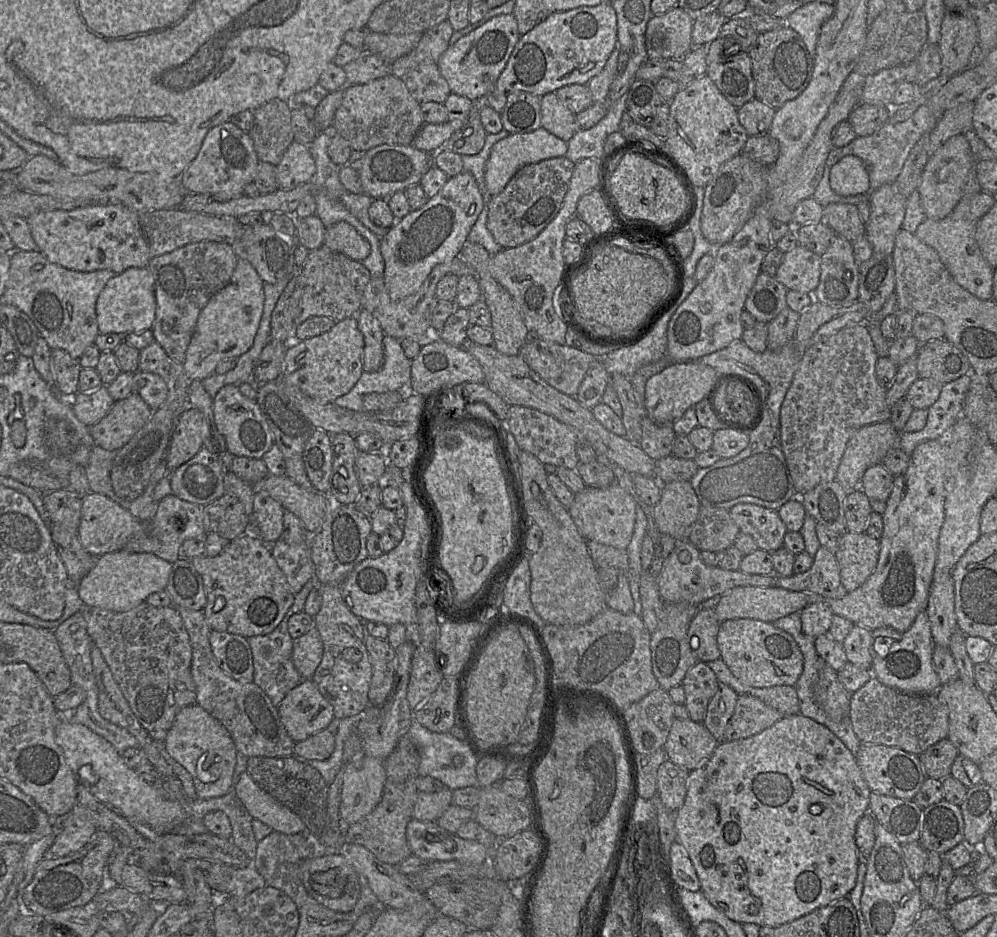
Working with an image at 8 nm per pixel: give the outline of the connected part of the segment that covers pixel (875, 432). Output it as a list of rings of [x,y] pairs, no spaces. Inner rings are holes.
[[[890,420],[860,428],[846,446],[837,481],[849,492],[860,489],[867,469],[882,464],[886,455],[899,447],[900,436]]]

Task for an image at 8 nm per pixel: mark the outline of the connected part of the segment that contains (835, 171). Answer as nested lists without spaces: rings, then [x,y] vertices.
[[[846,156],[830,172],[830,186],[840,196],[870,193],[870,177],[864,161],[857,156]]]

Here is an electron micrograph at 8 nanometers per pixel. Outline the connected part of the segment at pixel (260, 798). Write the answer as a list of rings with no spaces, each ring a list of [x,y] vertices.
[[[243,772],[232,789],[252,818],[284,834],[296,834],[306,828],[299,816],[260,788],[248,772]]]

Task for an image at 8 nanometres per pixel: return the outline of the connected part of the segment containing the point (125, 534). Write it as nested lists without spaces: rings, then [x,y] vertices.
[[[89,493],[82,497],[81,519],[77,536],[83,548],[96,558],[122,550],[127,541],[144,527],[145,524],[142,521],[102,494]]]

